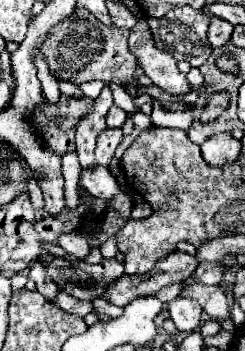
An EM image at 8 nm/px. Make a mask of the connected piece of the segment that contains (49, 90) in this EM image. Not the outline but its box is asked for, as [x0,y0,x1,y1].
[34,50,60,104]

